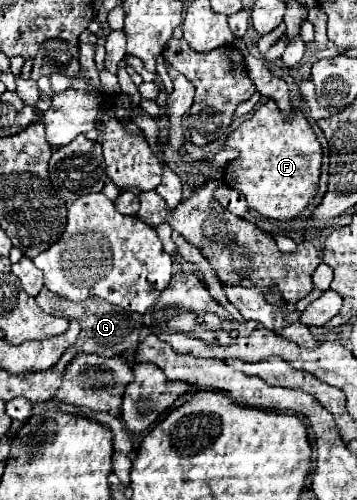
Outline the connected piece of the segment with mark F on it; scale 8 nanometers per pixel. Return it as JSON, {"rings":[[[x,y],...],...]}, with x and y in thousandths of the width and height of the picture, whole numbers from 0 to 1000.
{"rings":[[[751,198],[700,238],[678,242],[672,254],[655,258],[639,270],[627,294],[672,302],[672,314],[633,330],[627,366],[639,374],[667,378],[672,386],[683,386],[695,414],[723,422],[728,430],[756,434],[756,438],[784,438],[784,442],[818,442],[818,438],[846,434],[852,418],[880,402],[880,394],[891,386],[891,362],[896,362],[902,298],[896,298],[896,286],[885,282],[885,270],[880,270],[874,254],[852,238],[846,218],[824,218],[812,238],[801,242],[790,234],[784,218],[773,214],[773,206],[762,198]]]}

